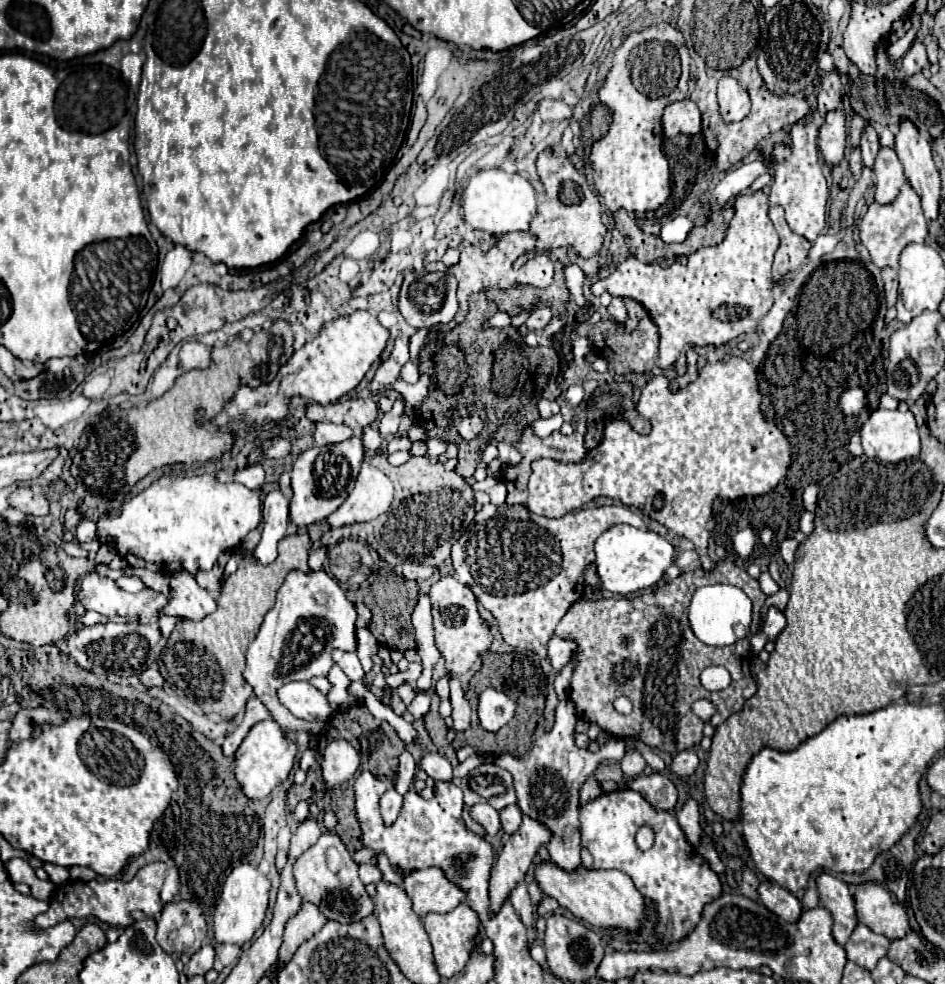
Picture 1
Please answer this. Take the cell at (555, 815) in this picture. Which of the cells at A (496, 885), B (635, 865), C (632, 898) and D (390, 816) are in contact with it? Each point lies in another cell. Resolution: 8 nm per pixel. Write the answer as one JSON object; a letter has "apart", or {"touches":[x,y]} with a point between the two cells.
{"A":{"touches":[542,823]},"B":{"touches":[579,827]},"C":{"touches":[564,869]},"D":"apart"}

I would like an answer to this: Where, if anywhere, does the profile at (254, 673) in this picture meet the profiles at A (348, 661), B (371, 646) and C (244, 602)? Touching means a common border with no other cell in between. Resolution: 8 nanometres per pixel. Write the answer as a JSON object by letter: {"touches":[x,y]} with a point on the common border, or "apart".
{"A":{"touches":[341,650]},"B":{"touches":[356,640]},"C":{"touches":[262,622]}}

